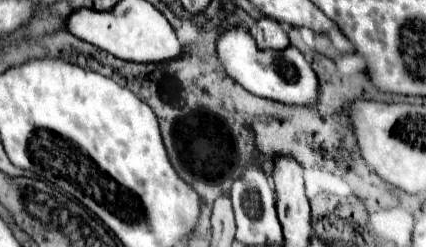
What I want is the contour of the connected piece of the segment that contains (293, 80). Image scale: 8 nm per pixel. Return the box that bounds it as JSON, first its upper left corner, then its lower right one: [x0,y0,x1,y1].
[217,25,319,107]

